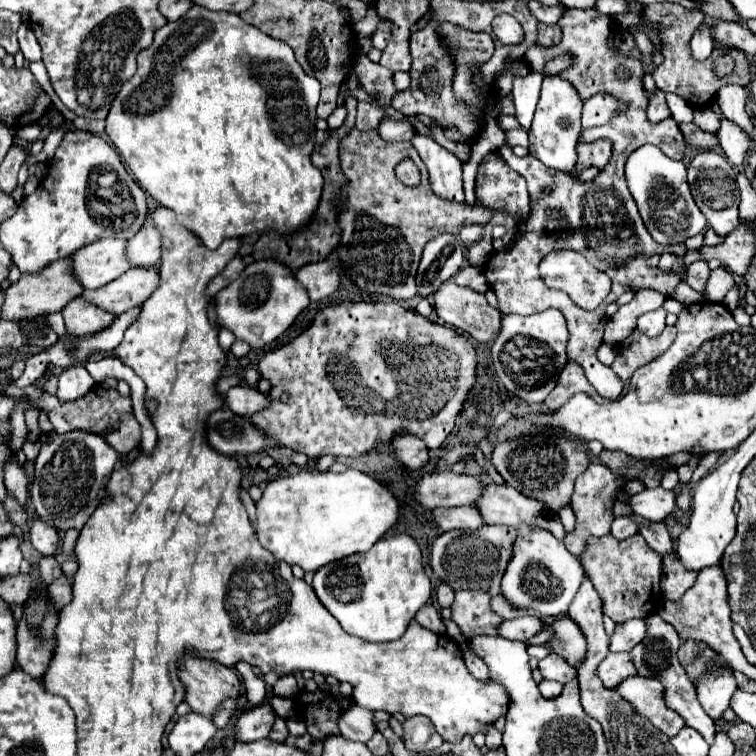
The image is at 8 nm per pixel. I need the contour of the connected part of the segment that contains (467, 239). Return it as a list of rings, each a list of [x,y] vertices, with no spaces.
[[[466,225],[462,231],[460,231],[460,241],[464,241],[464,245],[472,245],[472,241],[478,241],[480,235],[484,233],[484,227],[482,225]]]

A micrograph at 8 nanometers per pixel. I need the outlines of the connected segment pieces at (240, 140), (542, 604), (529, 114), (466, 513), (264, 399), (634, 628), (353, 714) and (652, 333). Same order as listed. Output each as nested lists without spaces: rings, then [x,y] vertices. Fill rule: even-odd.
[[[194,5],[182,19],[166,23],[158,31],[160,31],[160,39],[156,39],[156,45],[138,53],[138,57],[136,57],[138,59],[138,71],[122,85],[122,89],[116,95],[116,99],[112,101],[110,113],[106,117],[105,133],[114,143],[114,147],[118,149],[120,157],[126,161],[136,183],[146,193],[150,193],[160,205],[172,209],[176,213],[176,219],[184,227],[188,227],[192,233],[196,233],[208,249],[220,247],[220,243],[224,239],[246,237],[254,231],[276,229],[276,231],[286,233],[286,231],[302,229],[310,221],[310,217],[314,215],[318,201],[320,201],[320,195],[322,195],[322,185],[324,185],[322,173],[310,161],[310,153],[312,153],[312,147],[314,147],[314,133],[316,133],[314,125],[316,125],[316,105],[318,105],[318,99],[320,99],[320,83],[314,77],[304,73],[304,69],[298,65],[298,61],[294,57],[294,51],[284,41],[272,39],[270,35],[248,25],[246,21],[242,21],[234,13],[208,11],[200,5]],[[162,59],[174,61],[174,65],[168,73],[170,93],[168,93],[166,99],[164,99],[164,71],[160,71]]]
[[[520,525],[518,527],[522,537],[516,539],[516,545],[514,545],[514,557],[504,573],[504,579],[502,579],[502,593],[504,597],[516,605],[516,607],[524,607],[524,609],[536,609],[540,613],[548,613],[548,615],[558,615],[558,613],[566,613],[568,611],[568,605],[572,603],[574,595],[578,593],[584,577],[586,577],[586,571],[580,563],[580,559],[576,555],[572,555],[562,541],[558,541],[550,531],[546,529],[534,529],[530,525]],[[530,565],[542,565],[550,571],[550,575],[556,579],[554,581],[554,597],[526,597],[526,583],[524,583],[524,573]]]
[[[530,73],[528,77],[516,77],[514,79],[514,89],[510,95],[514,101],[514,107],[516,107],[514,117],[520,123],[520,127],[526,131],[532,125],[532,117],[534,117],[534,109],[538,103],[542,79],[544,79],[542,73]]]
[[[464,505],[464,507],[452,507],[452,509],[434,509],[432,511],[438,527],[442,531],[452,531],[452,529],[470,529],[476,531],[484,527],[484,519],[480,517],[480,511],[476,505]]]
[[[239,385],[228,391],[226,405],[234,413],[250,417],[270,405],[270,393],[262,393],[256,386]]]
[[[632,619],[616,625],[614,633],[610,635],[610,651],[614,653],[632,651],[634,645],[638,645],[644,639],[644,633],[646,633],[644,619]]]
[[[352,705],[348,711],[344,711],[344,715],[340,715],[338,727],[340,727],[340,733],[346,739],[368,743],[372,739],[374,731],[376,731],[376,727],[374,727],[374,711]]]
[[[656,309],[650,313],[644,313],[638,319],[638,331],[642,331],[648,337],[656,337],[664,331],[666,327],[666,311],[664,309]]]

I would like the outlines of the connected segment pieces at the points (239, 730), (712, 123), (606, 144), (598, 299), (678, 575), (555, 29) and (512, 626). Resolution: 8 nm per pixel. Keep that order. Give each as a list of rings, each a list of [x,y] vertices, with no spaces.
[[[264,703],[260,707],[248,709],[244,713],[238,713],[236,723],[232,727],[232,737],[238,743],[250,743],[268,737],[272,723],[274,723],[274,709]]]
[[[708,107],[694,111],[694,123],[708,133],[716,133],[720,129],[720,121],[722,121],[722,117],[716,115],[714,111],[710,111]]]
[[[600,139],[600,141],[592,141],[592,143],[578,143],[578,165],[576,165],[576,173],[580,173],[586,165],[594,165],[598,169],[602,169],[608,159],[612,155],[612,143],[608,139]]]
[[[552,251],[552,253],[548,253],[540,263],[540,277],[544,279],[544,283],[548,287],[564,291],[578,307],[582,307],[586,311],[596,309],[610,293],[610,277],[606,273],[598,271],[596,267],[592,267],[586,261],[586,257],[576,253],[576,251]]]
[[[674,553],[672,557],[664,557],[662,559],[662,591],[666,599],[672,601],[680,601],[680,597],[688,591],[688,587],[694,585],[698,573],[686,571],[678,559],[678,555]]]
[[[540,23],[538,25],[538,45],[542,45],[542,47],[558,45],[560,43],[560,33],[562,33],[562,29],[558,25]]]
[[[520,617],[520,619],[512,619],[512,621],[504,621],[500,625],[500,635],[508,637],[508,639],[528,641],[530,637],[540,633],[542,627],[544,625],[538,617]]]

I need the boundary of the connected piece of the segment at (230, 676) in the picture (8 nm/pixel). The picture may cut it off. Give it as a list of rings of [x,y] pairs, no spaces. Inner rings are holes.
[[[184,655],[178,663],[178,677],[186,687],[186,701],[200,715],[214,715],[226,697],[238,695],[238,675],[234,669],[202,657]]]

